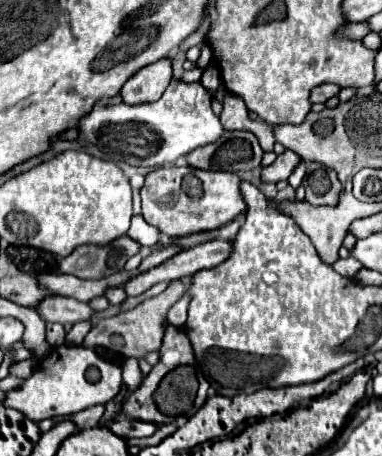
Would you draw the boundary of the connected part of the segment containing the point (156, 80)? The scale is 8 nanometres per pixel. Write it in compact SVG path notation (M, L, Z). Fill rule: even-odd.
M162 58L152 66L144 66L144 70L136 72L128 82L122 86L122 100L128 104L140 102L154 102L166 90L168 82L172 80L172 60Z

